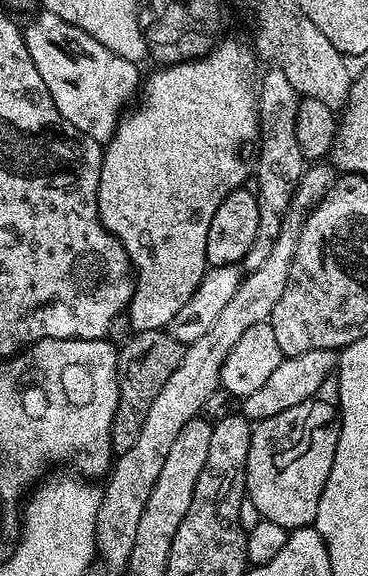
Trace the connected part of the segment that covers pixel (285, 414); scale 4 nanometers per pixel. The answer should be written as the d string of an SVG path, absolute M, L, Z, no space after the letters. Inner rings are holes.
M311 399L280 411L268 419L257 422L250 434L248 463L246 464L246 492L256 505L261 520L280 523L287 531L313 526L316 507L320 507L320 495L324 483L328 483L328 471L332 471L332 459L336 455L338 442L338 422L340 414L333 400Z

